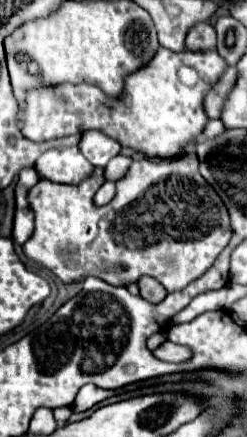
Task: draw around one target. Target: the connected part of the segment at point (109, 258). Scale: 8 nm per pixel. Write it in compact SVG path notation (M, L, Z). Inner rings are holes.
M185 151L177 161L169 163L133 161L127 177L119 181L113 201L97 207L93 203L93 197L103 183L105 169L95 167L93 173L81 181L81 185L59 184L40 179L29 191L29 205L35 213L35 233L23 245L23 251L33 261L51 269L63 283L99 277L109 285L125 287L129 283L137 283L143 275L149 275L155 277L167 291L179 291L201 277L231 239L227 207L197 171L197 155L193 151Z

